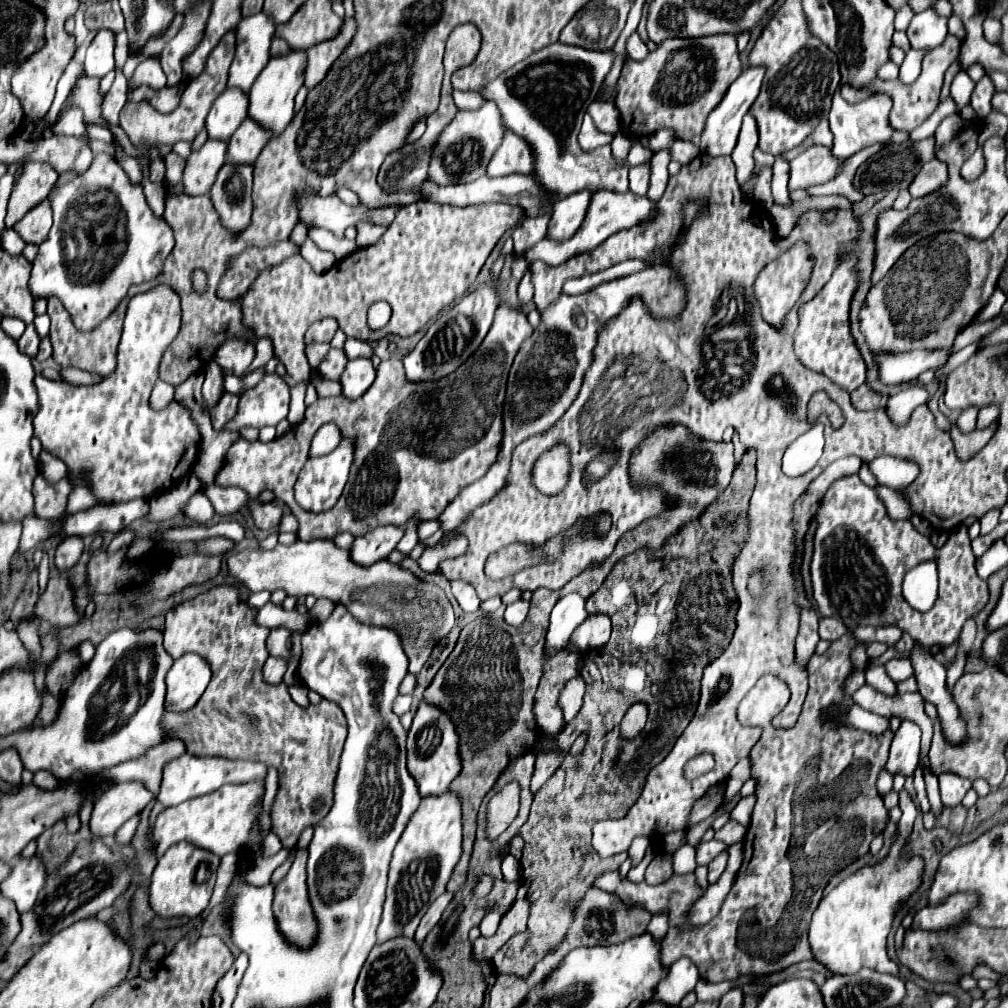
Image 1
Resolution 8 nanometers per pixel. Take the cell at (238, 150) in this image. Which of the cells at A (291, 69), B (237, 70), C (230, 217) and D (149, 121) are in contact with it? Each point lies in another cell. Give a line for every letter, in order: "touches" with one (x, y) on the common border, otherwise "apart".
A: touches (259, 125)
B: apart
C: touches (240, 163)
D: apart

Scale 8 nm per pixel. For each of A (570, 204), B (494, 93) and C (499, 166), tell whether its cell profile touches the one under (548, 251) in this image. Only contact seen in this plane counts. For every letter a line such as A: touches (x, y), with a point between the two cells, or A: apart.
A: touches (576, 229)
B: touches (611, 190)
C: apart

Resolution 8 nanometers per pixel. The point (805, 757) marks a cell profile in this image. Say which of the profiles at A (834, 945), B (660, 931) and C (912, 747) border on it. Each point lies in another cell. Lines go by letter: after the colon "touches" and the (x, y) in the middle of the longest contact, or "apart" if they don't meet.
A: touches (808, 929)
B: touches (668, 919)
C: touches (889, 750)

